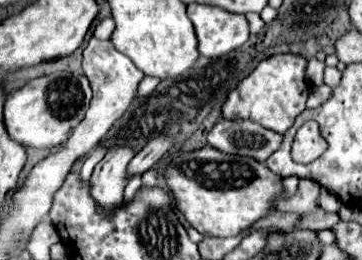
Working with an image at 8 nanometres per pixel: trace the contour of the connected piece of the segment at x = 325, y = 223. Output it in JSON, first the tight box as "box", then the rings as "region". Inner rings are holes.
{"box":[277,179,339,231],"region":[[[301,179],[297,193],[279,203],[277,211],[281,213],[289,211],[299,215],[299,221],[293,229],[309,229],[309,231],[331,229],[335,223],[339,223],[339,215],[323,211],[317,205],[317,197],[319,197],[319,185],[315,185],[309,179]]]}

